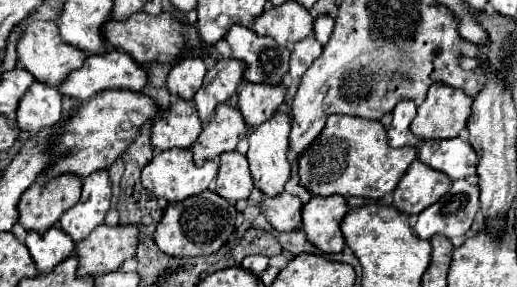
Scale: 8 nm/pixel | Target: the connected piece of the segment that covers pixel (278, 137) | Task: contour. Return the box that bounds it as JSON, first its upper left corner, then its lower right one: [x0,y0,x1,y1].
[247,112,291,196]

